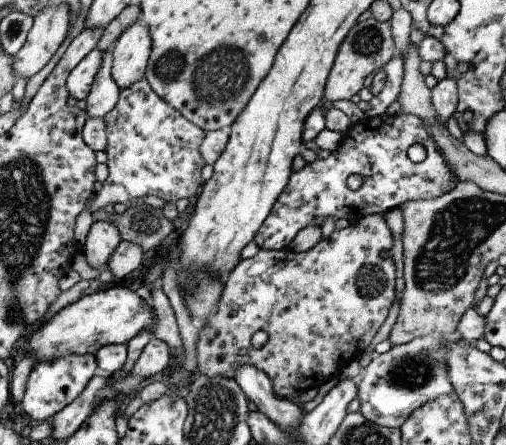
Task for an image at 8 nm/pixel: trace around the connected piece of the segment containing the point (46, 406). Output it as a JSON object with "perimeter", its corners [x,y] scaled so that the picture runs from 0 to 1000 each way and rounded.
{"perimeter":[[[182,796],[125,798],[105,811],[73,813],[63,825],[51,863],[47,892],[42,899],[43,919],[77,948],[99,946],[119,921],[144,903],[160,885],[172,861],[196,838],[190,804]]]}

